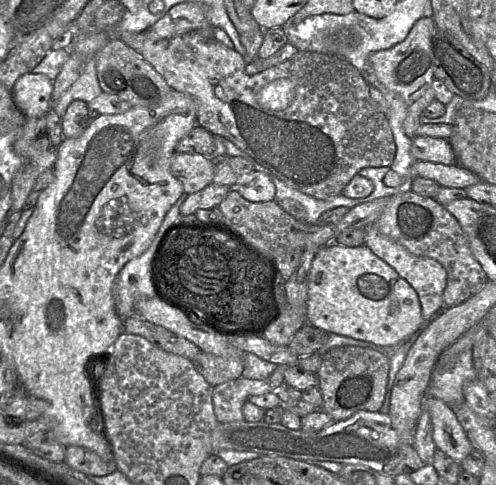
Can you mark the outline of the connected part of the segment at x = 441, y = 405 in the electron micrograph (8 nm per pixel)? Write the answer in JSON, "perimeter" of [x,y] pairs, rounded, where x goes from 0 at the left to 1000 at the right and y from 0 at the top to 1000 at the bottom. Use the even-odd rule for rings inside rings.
{"perimeter":[[[873,816],[859,821],[859,841],[871,868],[873,909],[881,926],[929,957],[956,924],[917,843]]]}

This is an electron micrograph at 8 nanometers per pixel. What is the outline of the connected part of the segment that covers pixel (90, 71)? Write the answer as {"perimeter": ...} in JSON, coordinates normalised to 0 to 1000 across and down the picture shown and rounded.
{"perimeter":[[[190,118],[173,122],[159,161],[125,194],[119,206],[107,212],[103,225],[125,245],[143,210],[165,206],[177,212],[206,190],[196,161]]]}

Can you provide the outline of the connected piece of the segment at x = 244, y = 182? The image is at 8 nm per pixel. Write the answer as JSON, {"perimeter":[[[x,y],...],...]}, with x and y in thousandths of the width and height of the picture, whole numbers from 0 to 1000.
{"perimeter":[[[510,351],[482,361],[466,390],[476,392],[490,408],[506,416],[554,412],[554,384],[542,363],[530,355]]]}

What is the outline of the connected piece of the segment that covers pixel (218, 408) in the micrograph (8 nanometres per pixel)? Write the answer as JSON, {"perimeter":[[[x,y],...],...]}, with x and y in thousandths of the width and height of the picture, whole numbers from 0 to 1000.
{"perimeter":[[[558,753],[554,765],[534,781],[482,777],[429,798],[429,841],[444,872],[492,866],[488,841],[500,821],[556,808],[573,790],[573,767],[583,753]]]}

